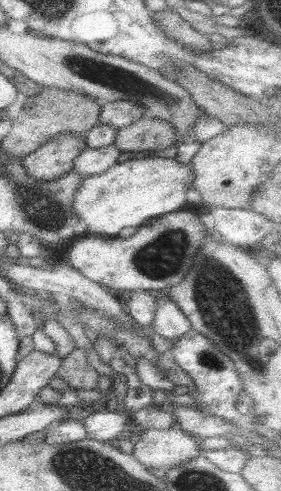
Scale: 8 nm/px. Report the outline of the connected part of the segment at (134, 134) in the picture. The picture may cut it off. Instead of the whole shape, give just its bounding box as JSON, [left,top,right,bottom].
[113,116,176,152]

